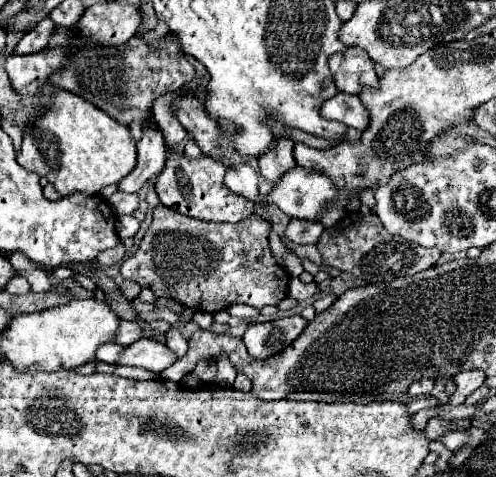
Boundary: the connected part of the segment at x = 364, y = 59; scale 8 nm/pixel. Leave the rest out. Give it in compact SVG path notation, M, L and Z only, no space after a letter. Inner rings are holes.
M346 48L346 52L332 54L328 58L330 72L340 92L358 94L362 86L378 86L374 62L362 48Z

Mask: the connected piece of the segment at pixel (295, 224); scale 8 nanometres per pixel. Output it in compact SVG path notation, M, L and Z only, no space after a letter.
M294 218L294 220L290 220L290 224L286 228L286 238L292 242L298 242L298 244L316 244L322 232L324 232L324 226L320 222Z

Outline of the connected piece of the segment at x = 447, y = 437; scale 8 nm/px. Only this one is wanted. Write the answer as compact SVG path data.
M456 430L456 432L448 432L440 438L444 442L444 446L450 450L450 452L456 452L460 450L468 440L470 440L470 430Z

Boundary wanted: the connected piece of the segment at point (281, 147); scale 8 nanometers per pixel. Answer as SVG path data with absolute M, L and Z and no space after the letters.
M278 138L278 146L274 146L274 150L266 150L266 154L262 154L262 158L258 158L260 174L266 180L270 180L272 184L276 184L280 180L280 176L294 166L292 148L294 148L292 138Z

